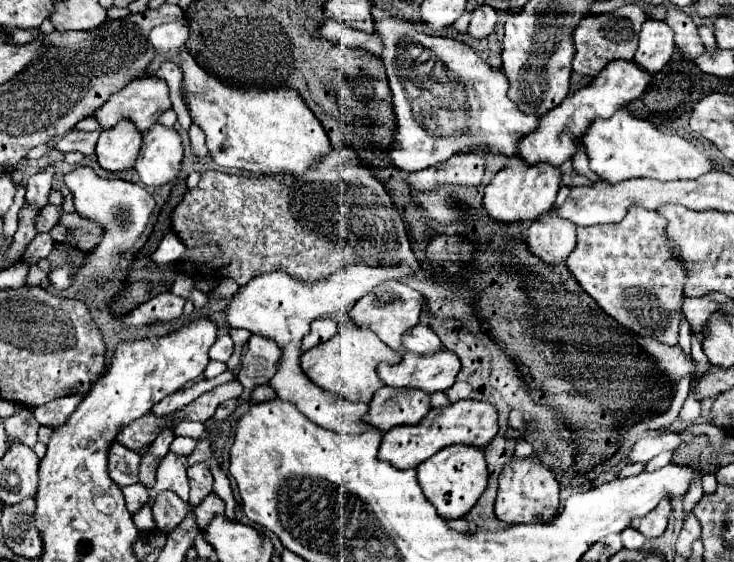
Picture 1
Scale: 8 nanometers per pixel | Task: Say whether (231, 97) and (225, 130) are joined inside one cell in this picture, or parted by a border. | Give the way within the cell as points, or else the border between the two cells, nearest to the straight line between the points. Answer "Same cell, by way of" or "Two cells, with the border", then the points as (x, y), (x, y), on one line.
Same cell, by way of (229, 128)

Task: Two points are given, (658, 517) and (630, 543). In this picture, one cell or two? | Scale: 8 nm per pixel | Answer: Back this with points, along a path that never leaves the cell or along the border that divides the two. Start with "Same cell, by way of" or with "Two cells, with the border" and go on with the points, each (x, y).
Two cells, with the border (629, 527), (638, 530), (638, 532), (641, 532), (645, 536), (645, 539), (647, 541)

